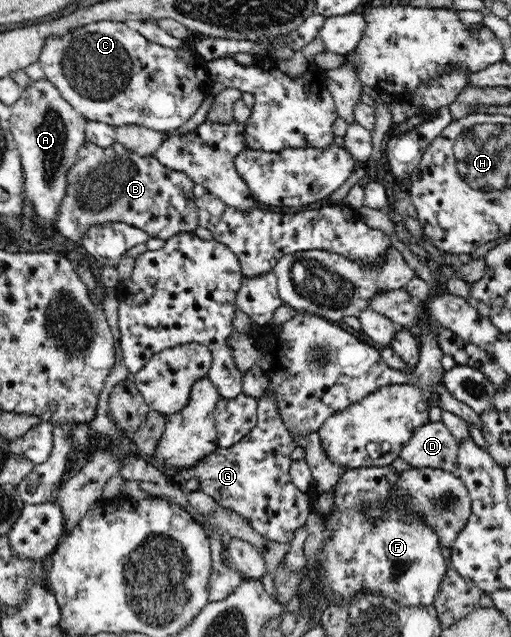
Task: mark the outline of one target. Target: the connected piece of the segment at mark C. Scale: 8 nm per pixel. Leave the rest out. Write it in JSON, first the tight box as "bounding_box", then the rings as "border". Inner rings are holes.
{"bounding_box":[39,22,212,132],"border":[[[94,22],[62,38],[48,38],[39,62],[45,78],[87,121],[112,127],[138,125],[162,132],[178,128],[212,90],[204,57],[150,42],[124,22]]]}

